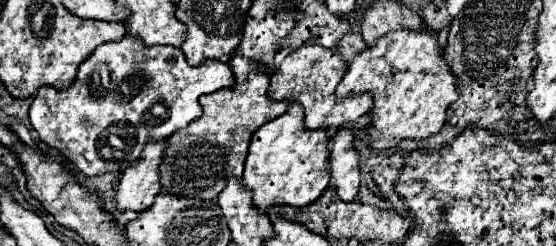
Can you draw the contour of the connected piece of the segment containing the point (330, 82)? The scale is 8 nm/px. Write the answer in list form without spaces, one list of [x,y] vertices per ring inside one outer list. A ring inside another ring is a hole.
[[[305,43],[305,47],[297,47],[297,51],[291,51],[281,65],[271,75],[269,83],[269,97],[271,99],[287,99],[287,101],[299,101],[305,107],[305,127],[317,129],[317,127],[343,127],[353,121],[357,121],[361,115],[369,113],[373,107],[373,99],[369,95],[353,95],[347,99],[337,99],[335,87],[343,79],[347,71],[345,59],[339,55],[337,49],[317,47],[315,43]]]

